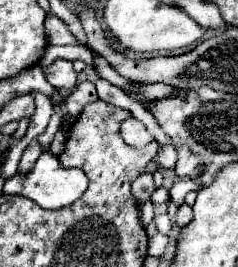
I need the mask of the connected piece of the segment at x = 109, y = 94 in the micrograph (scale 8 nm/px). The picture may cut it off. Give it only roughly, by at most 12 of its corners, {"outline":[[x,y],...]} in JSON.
{"outline":[[104,78],[96,80],[98,98],[132,112],[156,136],[172,144],[142,102],[130,98]]}

